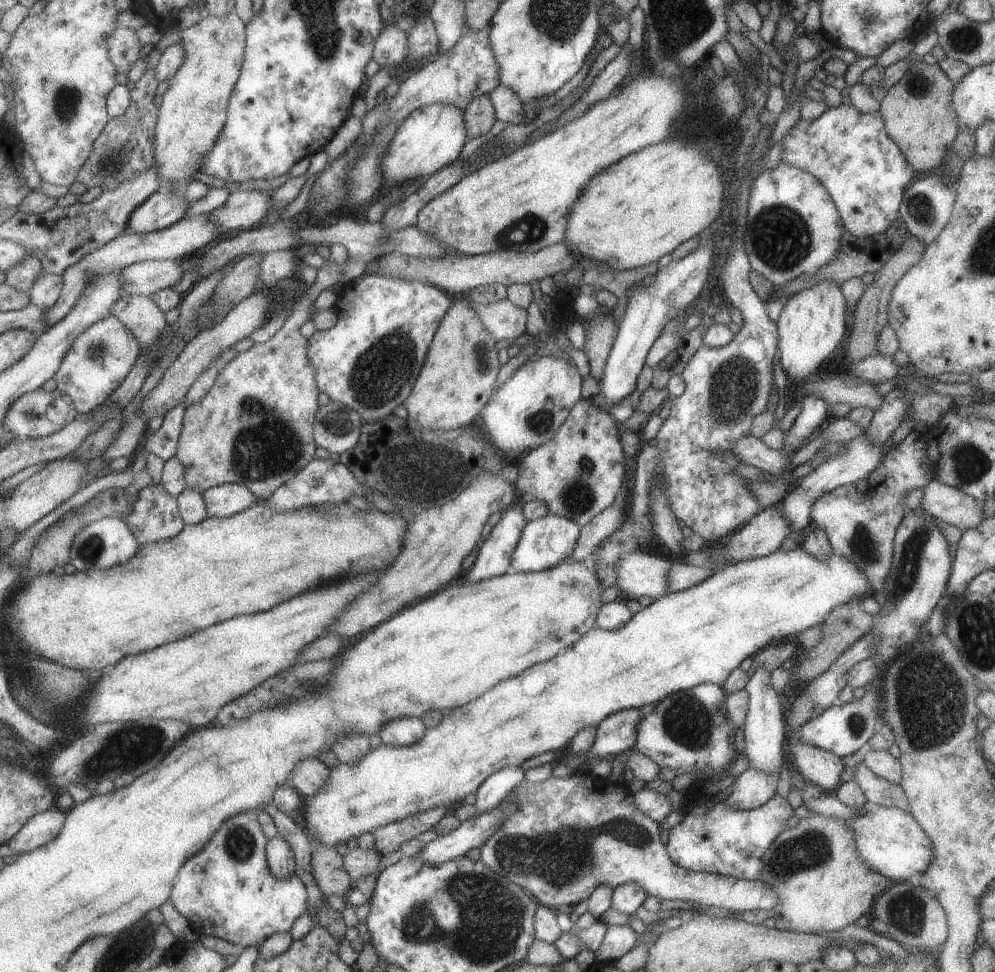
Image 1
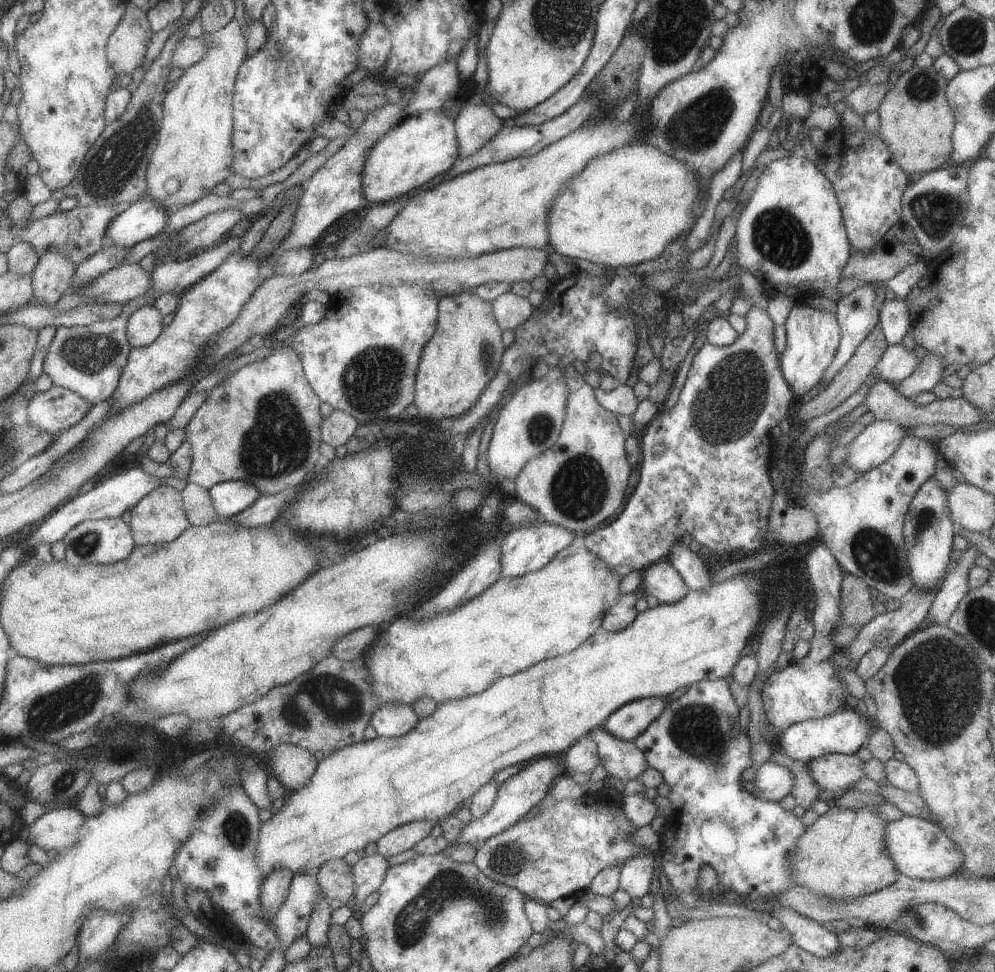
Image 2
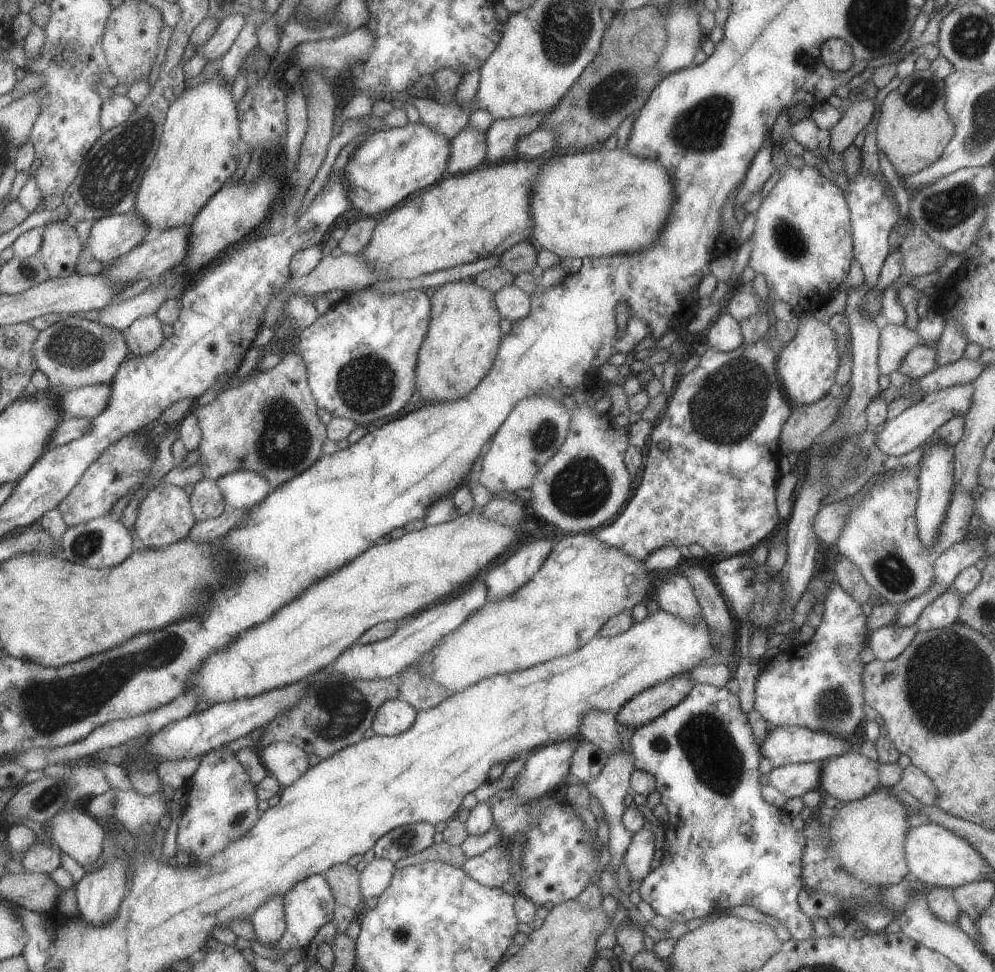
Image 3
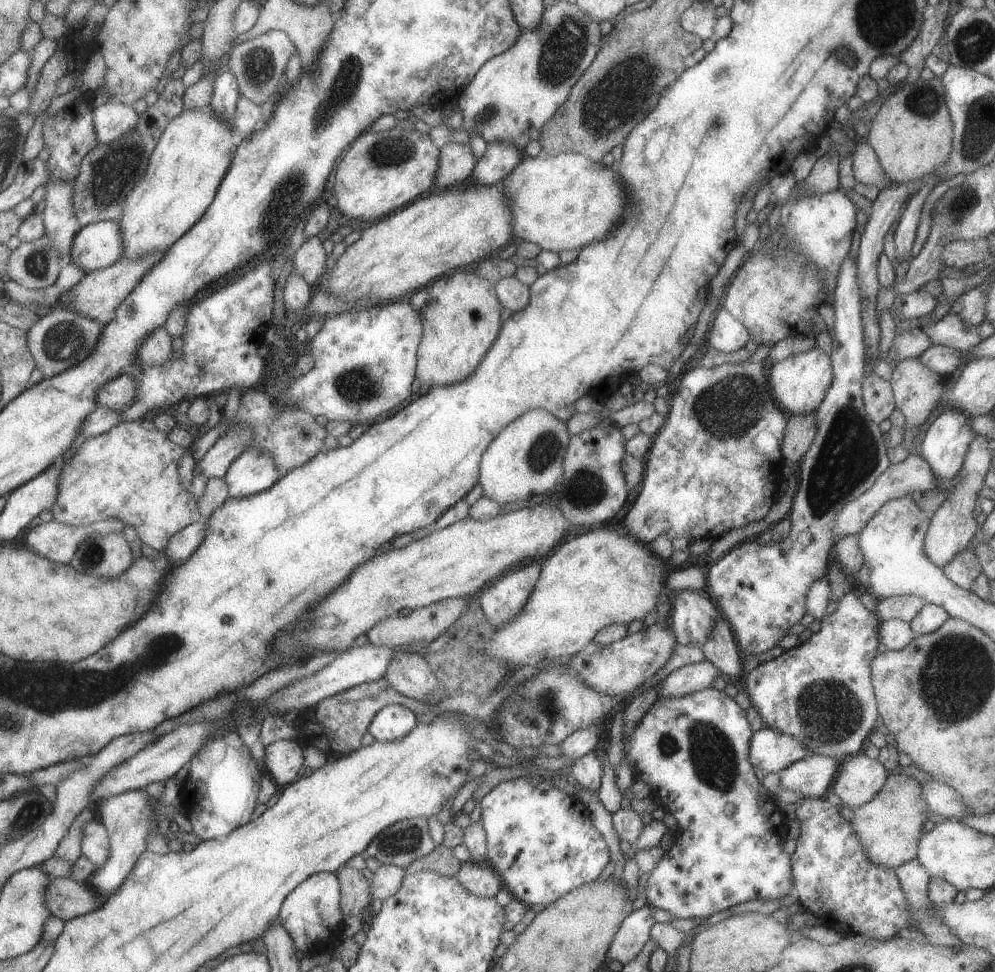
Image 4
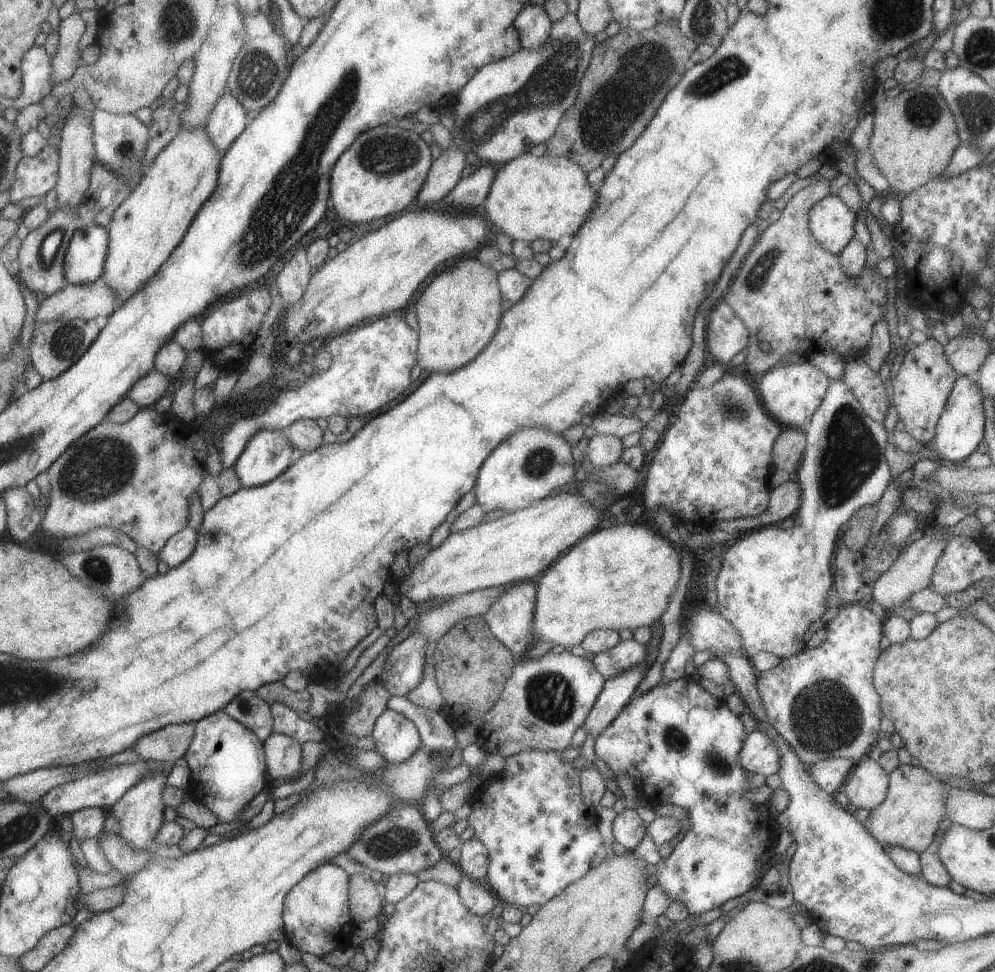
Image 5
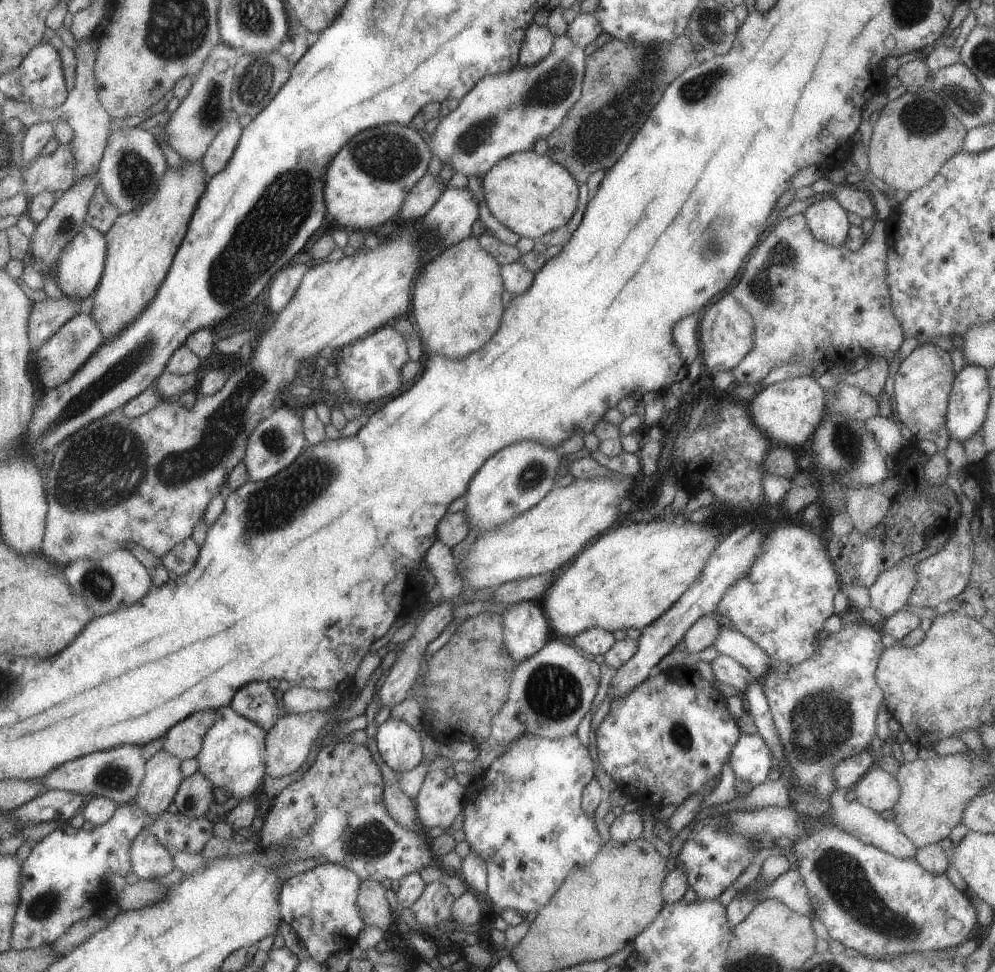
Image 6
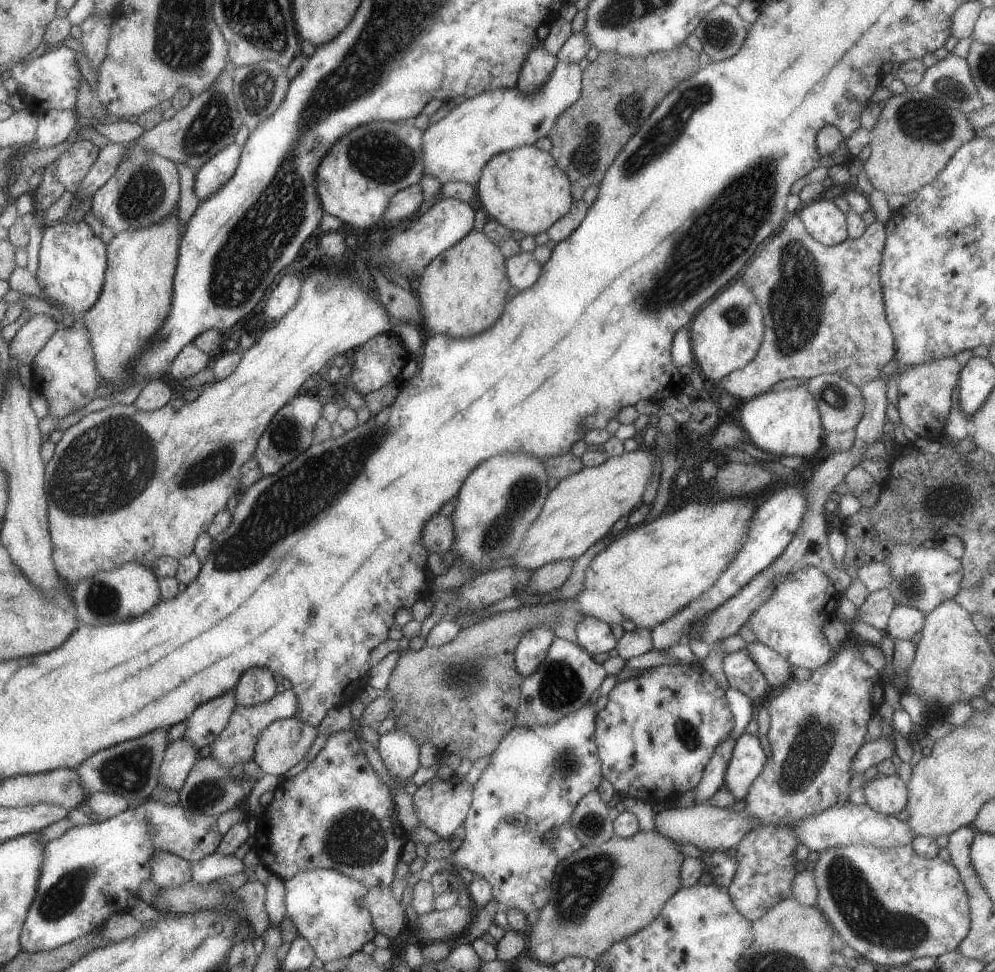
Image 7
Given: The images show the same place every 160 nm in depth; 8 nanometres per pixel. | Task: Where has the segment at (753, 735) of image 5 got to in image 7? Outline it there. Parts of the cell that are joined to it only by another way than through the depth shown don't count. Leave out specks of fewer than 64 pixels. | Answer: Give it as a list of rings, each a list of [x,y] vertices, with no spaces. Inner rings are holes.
[[[745,732],[736,738],[732,755],[727,763],[723,784],[741,805],[751,782],[763,770],[766,756],[759,745],[758,737]]]

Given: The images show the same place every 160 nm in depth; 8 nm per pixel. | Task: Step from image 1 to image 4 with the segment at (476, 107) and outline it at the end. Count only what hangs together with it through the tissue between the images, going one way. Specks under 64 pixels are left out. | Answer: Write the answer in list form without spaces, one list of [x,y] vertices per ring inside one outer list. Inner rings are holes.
[[[447,143],[439,148],[435,184],[441,189],[451,189],[467,180],[474,167],[471,149],[461,143]]]

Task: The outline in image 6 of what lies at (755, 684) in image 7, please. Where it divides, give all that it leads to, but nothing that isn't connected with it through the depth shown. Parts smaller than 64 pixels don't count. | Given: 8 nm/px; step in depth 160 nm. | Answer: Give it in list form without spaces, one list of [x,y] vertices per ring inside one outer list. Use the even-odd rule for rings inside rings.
[[[717,655],[709,662],[715,680],[743,694],[751,683],[760,682],[739,662],[727,655]]]

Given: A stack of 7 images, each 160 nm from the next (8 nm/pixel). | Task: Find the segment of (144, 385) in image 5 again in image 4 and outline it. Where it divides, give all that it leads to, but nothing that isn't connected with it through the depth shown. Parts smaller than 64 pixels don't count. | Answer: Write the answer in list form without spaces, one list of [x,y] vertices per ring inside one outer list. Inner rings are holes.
[[[119,375],[97,389],[96,403],[99,407],[121,411],[135,401],[136,394],[137,385],[133,375]]]

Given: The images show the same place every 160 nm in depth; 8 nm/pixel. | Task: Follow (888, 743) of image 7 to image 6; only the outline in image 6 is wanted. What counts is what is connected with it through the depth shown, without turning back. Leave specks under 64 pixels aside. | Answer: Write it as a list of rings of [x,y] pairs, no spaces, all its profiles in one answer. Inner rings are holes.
[[[869,749],[839,761],[831,770],[831,776],[837,787],[853,788],[854,784],[872,768],[872,755]]]

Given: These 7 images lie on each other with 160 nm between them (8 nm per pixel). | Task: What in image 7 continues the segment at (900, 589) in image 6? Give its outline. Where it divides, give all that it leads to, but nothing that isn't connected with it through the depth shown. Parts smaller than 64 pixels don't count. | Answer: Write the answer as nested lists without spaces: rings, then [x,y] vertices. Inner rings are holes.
[[[887,587],[870,592],[858,606],[857,620],[873,626],[884,634],[889,613],[894,605],[893,597],[890,596]]]

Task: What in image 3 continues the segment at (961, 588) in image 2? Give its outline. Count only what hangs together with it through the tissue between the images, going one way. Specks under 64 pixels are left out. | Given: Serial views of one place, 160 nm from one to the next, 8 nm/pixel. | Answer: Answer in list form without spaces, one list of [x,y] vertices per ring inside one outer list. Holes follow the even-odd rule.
[[[953,588],[930,600],[916,616],[915,626],[918,632],[940,629],[958,621],[958,612],[962,606]]]

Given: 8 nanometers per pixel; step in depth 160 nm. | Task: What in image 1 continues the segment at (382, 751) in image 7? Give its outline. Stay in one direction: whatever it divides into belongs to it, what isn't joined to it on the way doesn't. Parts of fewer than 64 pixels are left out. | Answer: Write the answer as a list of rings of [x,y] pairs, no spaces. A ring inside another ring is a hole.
[[[397,717],[388,720],[378,735],[384,745],[405,746],[419,740],[425,729],[419,717]]]

